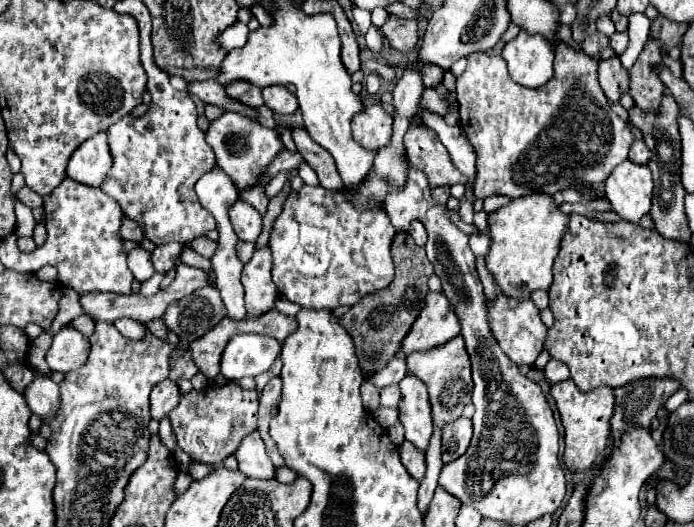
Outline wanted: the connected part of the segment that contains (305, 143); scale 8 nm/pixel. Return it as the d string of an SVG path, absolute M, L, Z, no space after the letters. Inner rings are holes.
M293 128L291 134L293 134L293 140L297 144L299 154L317 172L321 186L327 188L327 190L341 190L343 182L341 182L341 176L337 174L337 168L335 168L335 162L333 162L331 154L325 148L317 146L317 142L313 142L309 138L305 128Z

